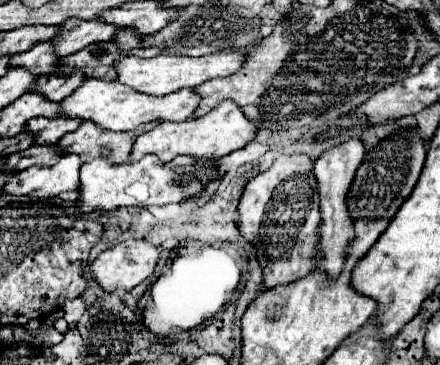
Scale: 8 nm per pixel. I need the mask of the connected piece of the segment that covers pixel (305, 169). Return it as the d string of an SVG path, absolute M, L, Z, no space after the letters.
M305 153L277 157L267 171L247 183L239 201L239 215L239 231L257 247L257 257L265 273L265 281L259 287L261 291L305 277L307 269L311 269L311 255L315 255L319 247L321 227L313 161Z

